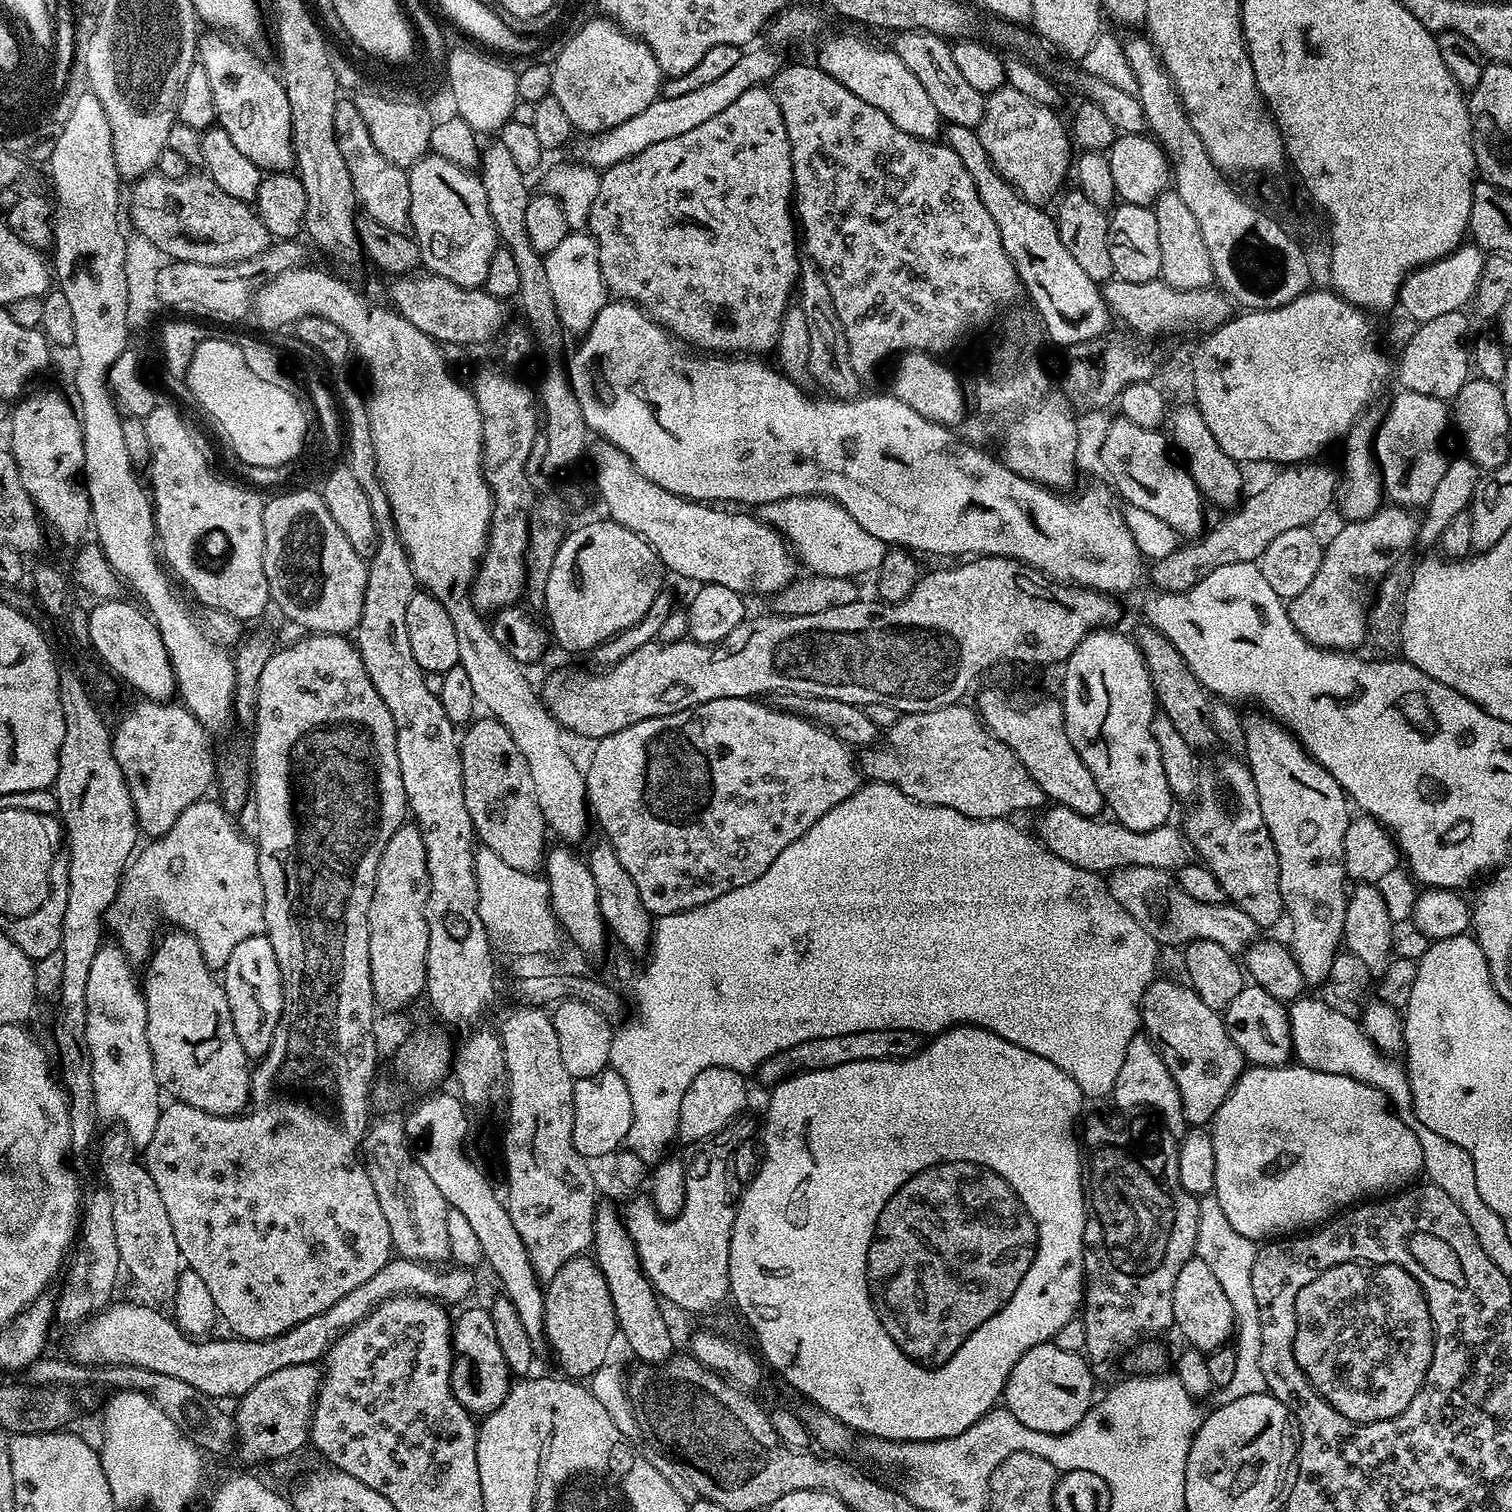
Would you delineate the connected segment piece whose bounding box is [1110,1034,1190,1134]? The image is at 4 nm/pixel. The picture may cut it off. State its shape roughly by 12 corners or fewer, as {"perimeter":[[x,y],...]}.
{"perimeter":[[1138,1034],[1110,1100],[1153,1108],[1169,1133],[1190,1127],[1182,1098],[1152,1041]]}

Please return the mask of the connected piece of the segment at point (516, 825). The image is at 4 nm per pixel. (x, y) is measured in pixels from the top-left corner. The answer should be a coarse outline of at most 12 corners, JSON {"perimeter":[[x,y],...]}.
{"perimeter":[[473,719],[460,742],[475,839],[539,873],[546,825],[506,726]]}

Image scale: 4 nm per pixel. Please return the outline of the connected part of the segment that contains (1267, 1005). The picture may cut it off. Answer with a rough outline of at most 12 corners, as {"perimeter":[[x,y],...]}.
{"perimeter":[[1256,983],[1222,1012],[1252,1066],[1293,1059],[1285,1001]]}

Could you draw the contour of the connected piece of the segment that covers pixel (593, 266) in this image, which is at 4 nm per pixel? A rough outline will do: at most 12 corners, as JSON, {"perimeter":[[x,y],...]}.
{"perimeter":[[587,231],[543,253],[559,326],[583,337],[610,293]]}

